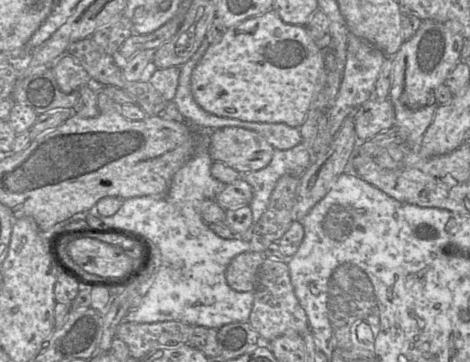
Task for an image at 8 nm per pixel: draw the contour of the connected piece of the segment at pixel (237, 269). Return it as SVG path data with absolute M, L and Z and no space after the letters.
M243 252L228 264L225 277L228 285L238 292L254 291L257 274L265 260L263 252Z

